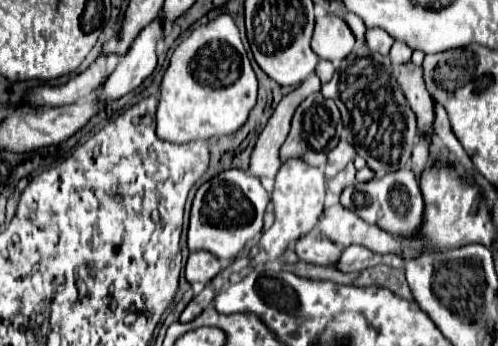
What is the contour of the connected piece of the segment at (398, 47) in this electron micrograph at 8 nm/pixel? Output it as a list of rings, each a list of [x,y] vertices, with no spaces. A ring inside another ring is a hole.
[[[395,41],[393,47],[391,47],[391,51],[389,51],[389,57],[393,59],[393,65],[401,65],[401,63],[405,63],[405,61],[411,59],[411,53],[413,53],[413,51],[411,51],[405,43]]]

